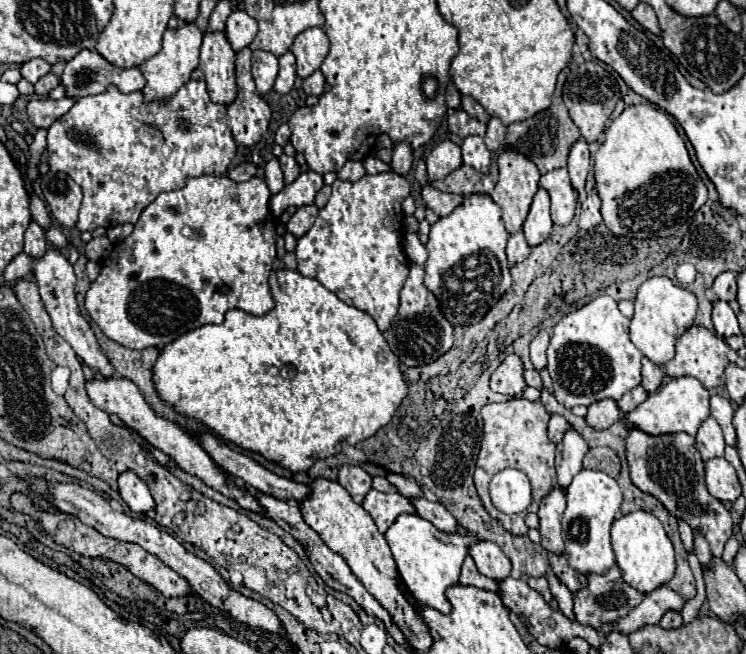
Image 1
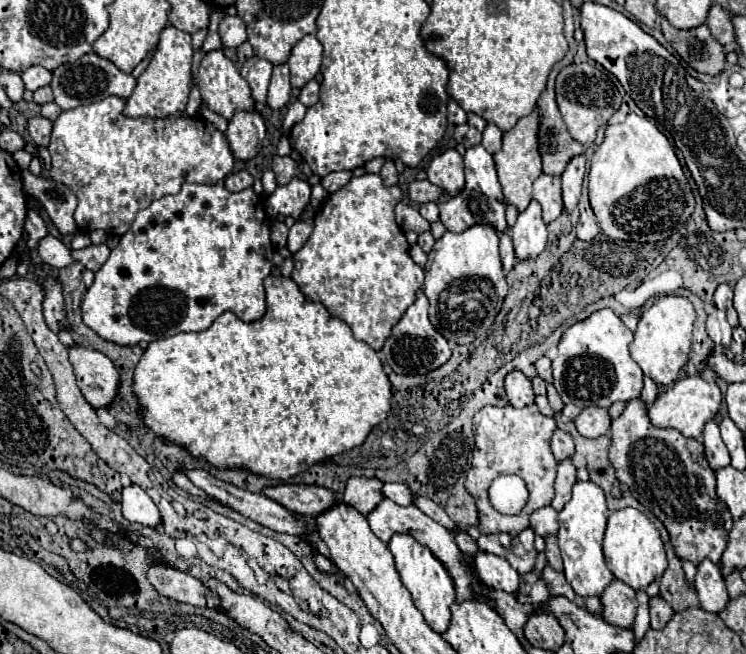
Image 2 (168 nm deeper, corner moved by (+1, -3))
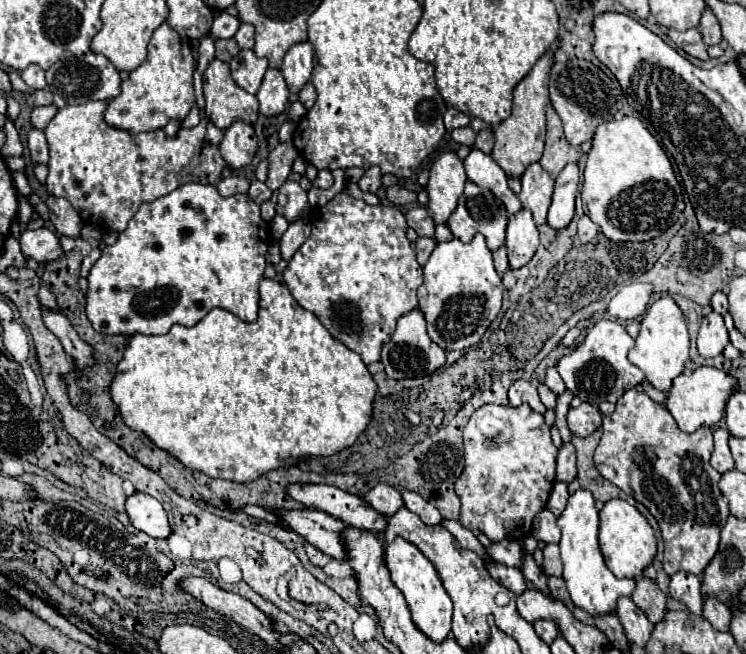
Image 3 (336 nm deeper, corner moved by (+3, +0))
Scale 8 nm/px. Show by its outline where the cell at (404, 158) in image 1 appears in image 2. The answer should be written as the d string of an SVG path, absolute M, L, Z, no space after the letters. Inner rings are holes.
M389 159L385 165L383 165L383 169L381 169L381 173L379 173L381 177L383 177L383 183L385 185L397 185L397 179L399 179L399 173L397 173L397 169L395 169L395 163Z

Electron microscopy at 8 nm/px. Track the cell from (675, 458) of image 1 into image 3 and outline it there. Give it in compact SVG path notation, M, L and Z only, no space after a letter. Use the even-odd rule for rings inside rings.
M641 384L627 390L619 400L613 414L603 416L603 434L595 448L593 462L599 474L621 488L625 494L631 494L637 502L641 502L659 522L665 554L663 568L669 576L685 570L691 574L701 574L709 560L715 556L719 546L719 532L727 522L729 508L727 498L719 490L721 474L709 464L709 456L713 452L713 434L711 430L699 428L693 434L679 430L677 422L669 414L669 410L657 402L653 402Z

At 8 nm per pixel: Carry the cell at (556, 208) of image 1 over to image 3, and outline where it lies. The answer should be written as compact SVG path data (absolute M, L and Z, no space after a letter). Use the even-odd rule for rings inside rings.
M533 162L525 168L521 174L521 194L519 200L525 210L531 210L535 224L545 224L551 194L553 194L553 178L539 166L539 162Z

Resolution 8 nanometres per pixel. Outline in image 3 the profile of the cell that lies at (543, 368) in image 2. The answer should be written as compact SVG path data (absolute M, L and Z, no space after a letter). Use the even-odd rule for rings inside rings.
M547 368L545 384L547 384L547 388L549 388L551 392L555 392L555 394L563 394L563 392L567 390L565 384L563 384L563 380L561 380L561 376L559 376L559 372L557 372L555 368Z

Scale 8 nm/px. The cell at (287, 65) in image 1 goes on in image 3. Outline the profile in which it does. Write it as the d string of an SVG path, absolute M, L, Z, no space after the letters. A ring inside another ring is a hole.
M269 68L263 76L261 88L257 92L259 112L263 116L277 116L285 110L287 98L289 98L289 90L287 90L287 84L285 84L281 72L275 68Z

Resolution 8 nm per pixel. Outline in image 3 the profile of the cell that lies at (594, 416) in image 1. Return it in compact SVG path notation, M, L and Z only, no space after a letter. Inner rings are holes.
M587 402L567 412L567 424L573 436L589 436L593 430L601 426L601 418L601 412Z

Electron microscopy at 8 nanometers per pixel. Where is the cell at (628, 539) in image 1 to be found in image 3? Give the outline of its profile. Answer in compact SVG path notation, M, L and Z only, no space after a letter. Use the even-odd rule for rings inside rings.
M621 498L607 500L599 510L599 546L607 568L619 578L639 578L643 570L653 562L653 556L657 552L655 532L647 518Z

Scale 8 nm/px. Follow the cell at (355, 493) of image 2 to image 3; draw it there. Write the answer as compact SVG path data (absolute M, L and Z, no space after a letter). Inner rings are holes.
M377 484L375 488L371 488L365 496L363 496L377 512L385 514L385 516L393 516L405 502L399 490L395 490L393 486L387 484Z

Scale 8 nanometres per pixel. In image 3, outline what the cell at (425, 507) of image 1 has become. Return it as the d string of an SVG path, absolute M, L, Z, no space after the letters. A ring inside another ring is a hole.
M513 540L513 542L495 542L491 544L489 548L489 554L495 562L499 564L505 564L505 566L513 566L517 570L523 568L523 548L521 548L521 542L519 540Z

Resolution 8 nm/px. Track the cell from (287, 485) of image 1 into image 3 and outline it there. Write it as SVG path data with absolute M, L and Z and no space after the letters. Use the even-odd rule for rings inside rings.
M293 484L289 486L289 494L297 498L307 508L323 510L347 526L363 528L373 534L381 534L387 528L387 518L373 510L361 496L343 492L335 486L325 484Z

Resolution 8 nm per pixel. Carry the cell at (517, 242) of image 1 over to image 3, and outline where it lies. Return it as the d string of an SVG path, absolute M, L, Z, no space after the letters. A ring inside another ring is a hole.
M501 246L499 250L493 252L493 262L495 262L495 270L497 270L499 274L503 274L503 272L509 268L509 260L507 260L507 250L505 250L505 246Z

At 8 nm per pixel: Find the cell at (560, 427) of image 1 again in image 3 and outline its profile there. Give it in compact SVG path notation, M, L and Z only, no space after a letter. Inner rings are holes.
M563 444L557 456L557 480L571 484L575 478L577 478L577 466L575 466L573 444Z

